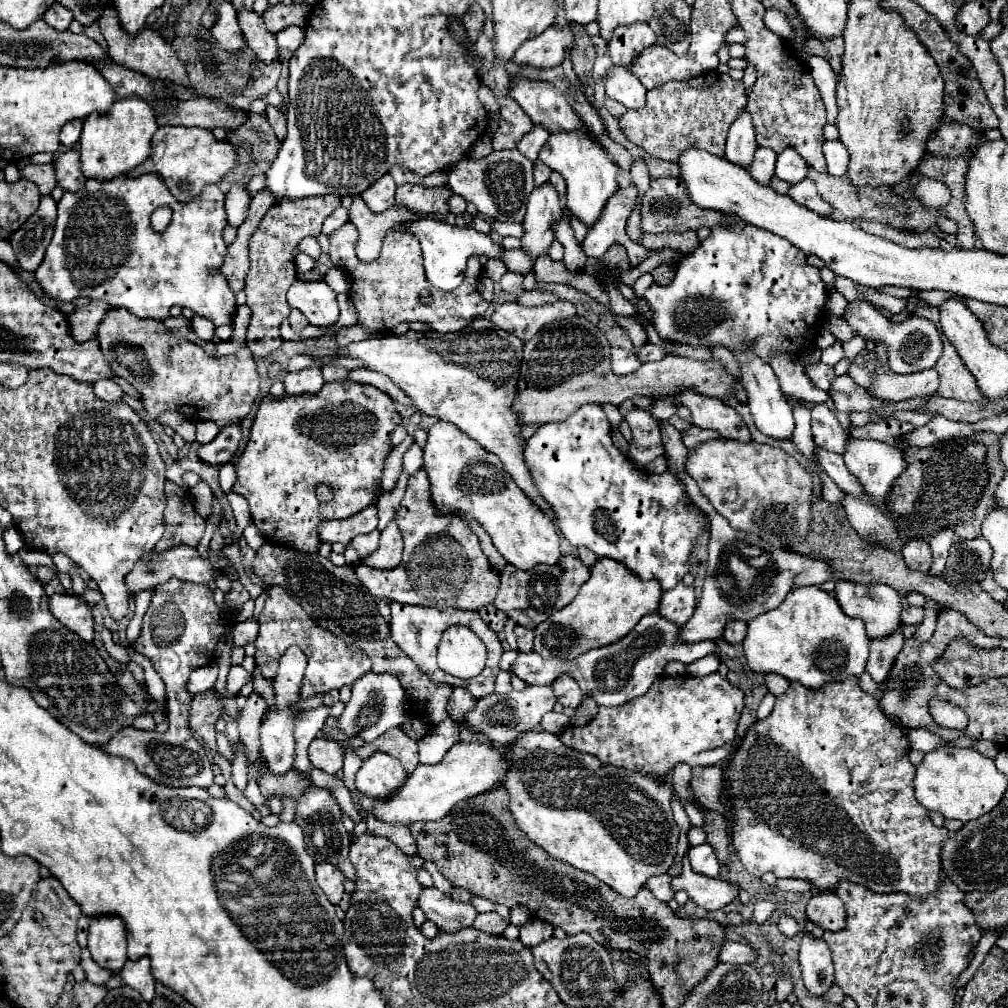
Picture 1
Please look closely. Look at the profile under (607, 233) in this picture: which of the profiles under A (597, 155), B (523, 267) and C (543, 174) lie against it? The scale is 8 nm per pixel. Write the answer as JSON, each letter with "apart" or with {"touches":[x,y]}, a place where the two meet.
{"A":{"touches":[604,207]},"B":"apart","C":"apart"}

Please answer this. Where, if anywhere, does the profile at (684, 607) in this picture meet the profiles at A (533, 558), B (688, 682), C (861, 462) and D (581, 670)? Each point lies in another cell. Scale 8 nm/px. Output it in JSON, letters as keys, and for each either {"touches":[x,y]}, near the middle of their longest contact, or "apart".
{"A":"apart","B":"apart","C":"apart","D":{"touches":[668,619]}}

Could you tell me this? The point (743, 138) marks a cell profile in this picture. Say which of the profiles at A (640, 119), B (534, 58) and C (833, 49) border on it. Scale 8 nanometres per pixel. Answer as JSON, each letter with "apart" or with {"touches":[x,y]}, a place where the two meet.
{"A":{"touches":[728,130]},"B":"apart","C":"apart"}

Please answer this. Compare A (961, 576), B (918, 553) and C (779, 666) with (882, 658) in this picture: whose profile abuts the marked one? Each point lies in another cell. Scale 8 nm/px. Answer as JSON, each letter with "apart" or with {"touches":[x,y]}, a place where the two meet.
{"A":"apart","B":"apart","C":{"touches":[868,655]}}

